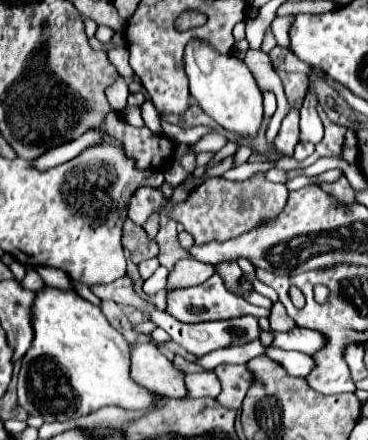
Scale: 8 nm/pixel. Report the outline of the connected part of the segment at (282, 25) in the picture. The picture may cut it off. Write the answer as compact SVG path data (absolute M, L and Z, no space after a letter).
M276 17L272 21L272 35L276 37L278 45L288 47L288 27L290 27L292 17Z

